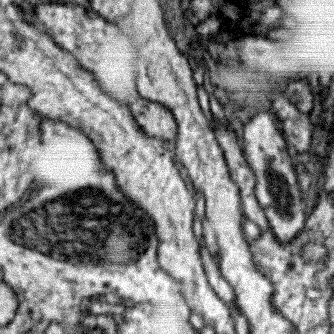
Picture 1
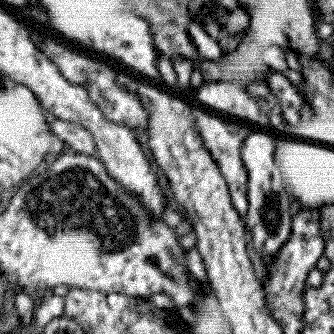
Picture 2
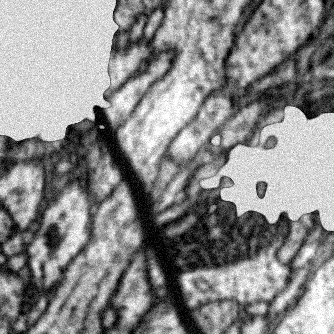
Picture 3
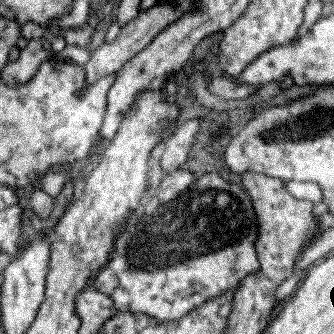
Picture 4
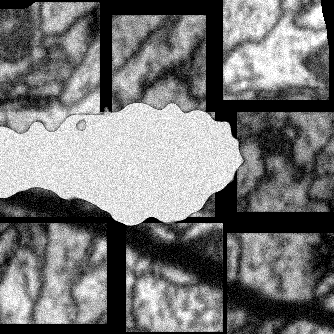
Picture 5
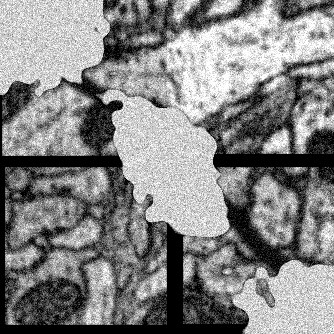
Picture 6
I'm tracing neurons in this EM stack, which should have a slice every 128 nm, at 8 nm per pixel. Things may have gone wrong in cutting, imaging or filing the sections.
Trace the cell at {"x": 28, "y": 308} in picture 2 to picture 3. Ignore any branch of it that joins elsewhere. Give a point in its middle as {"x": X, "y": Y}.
{"x": 287, "y": 297}

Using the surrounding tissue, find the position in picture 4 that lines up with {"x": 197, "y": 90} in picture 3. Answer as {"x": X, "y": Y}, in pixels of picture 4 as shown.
{"x": 179, "y": 93}

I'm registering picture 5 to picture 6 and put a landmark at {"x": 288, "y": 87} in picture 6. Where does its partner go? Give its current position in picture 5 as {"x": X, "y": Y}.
{"x": 244, "y": 121}

